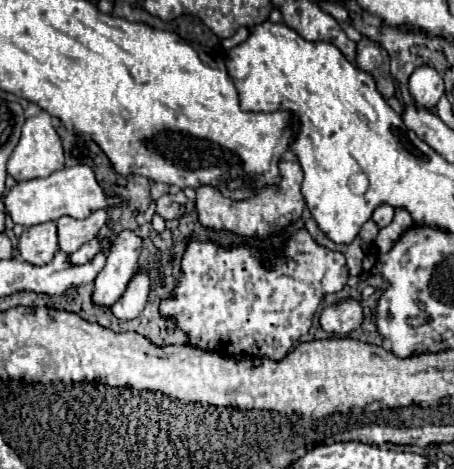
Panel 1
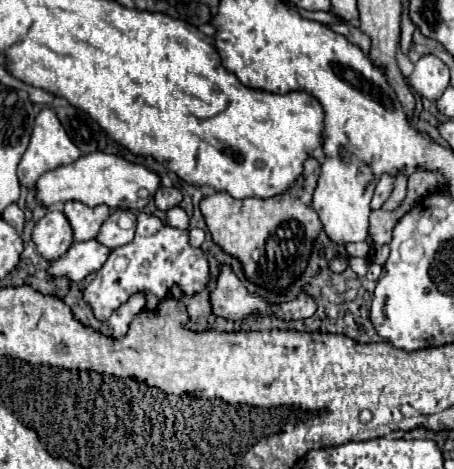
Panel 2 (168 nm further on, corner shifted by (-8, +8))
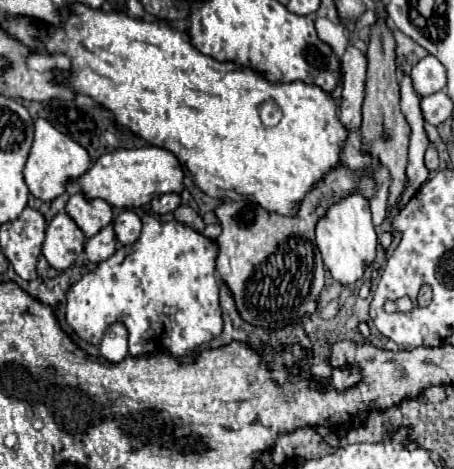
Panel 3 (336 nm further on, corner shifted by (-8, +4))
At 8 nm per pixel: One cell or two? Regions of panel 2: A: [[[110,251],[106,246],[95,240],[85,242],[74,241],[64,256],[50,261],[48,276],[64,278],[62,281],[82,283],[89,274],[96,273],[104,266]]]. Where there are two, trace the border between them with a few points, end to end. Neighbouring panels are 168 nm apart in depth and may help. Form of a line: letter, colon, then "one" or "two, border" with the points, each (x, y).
A: one

